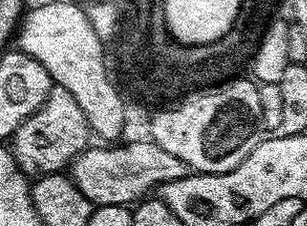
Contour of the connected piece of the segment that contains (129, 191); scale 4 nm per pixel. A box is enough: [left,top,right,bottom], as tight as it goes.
[70,138,190,206]

